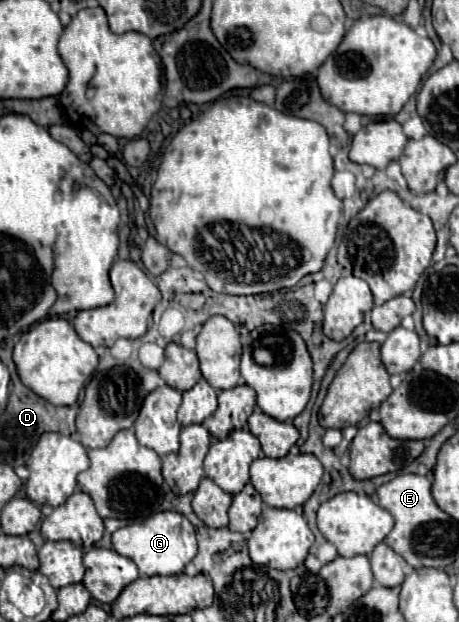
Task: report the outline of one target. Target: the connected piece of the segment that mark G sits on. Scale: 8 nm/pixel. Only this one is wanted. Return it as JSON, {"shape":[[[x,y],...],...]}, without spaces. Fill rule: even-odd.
{"shape":[[[161,511],[147,517],[141,523],[121,527],[113,533],[113,549],[131,557],[139,569],[141,577],[151,575],[175,575],[185,569],[185,565],[197,555],[197,537],[191,521],[177,511]]]}

